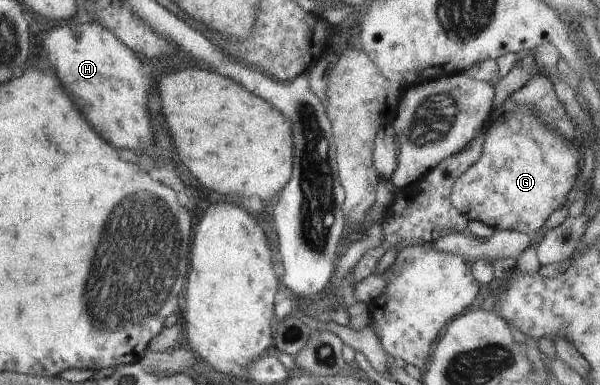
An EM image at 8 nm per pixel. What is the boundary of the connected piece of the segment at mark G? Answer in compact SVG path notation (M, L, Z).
M518 107L514 113L504 117L504 121L486 122L482 127L484 131L484 145L480 159L470 165L452 187L450 201L459 213L469 221L480 221L494 230L511 230L524 233L528 236L544 227L550 214L562 208L569 193L575 185L578 173L578 158L581 150L573 141L568 141L560 131L552 129L528 107Z

